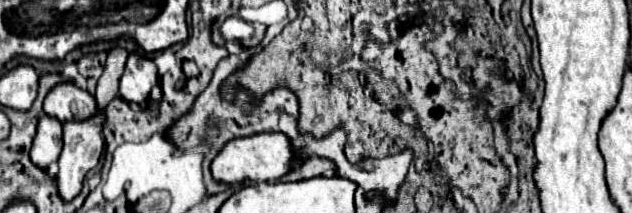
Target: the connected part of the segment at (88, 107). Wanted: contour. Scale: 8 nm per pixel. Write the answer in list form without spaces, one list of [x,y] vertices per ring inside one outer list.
[[[71,83],[57,85],[45,99],[43,111],[47,117],[65,121],[85,121],[97,113],[95,97]]]

